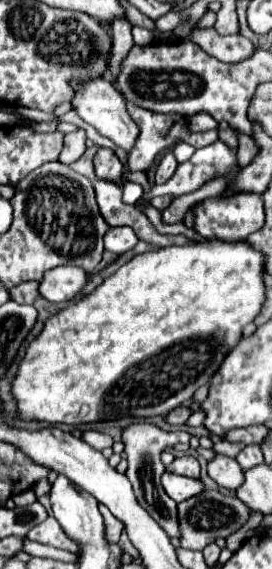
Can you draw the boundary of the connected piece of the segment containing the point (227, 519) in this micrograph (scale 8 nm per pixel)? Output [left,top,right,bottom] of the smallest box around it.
[177,490,249,550]

